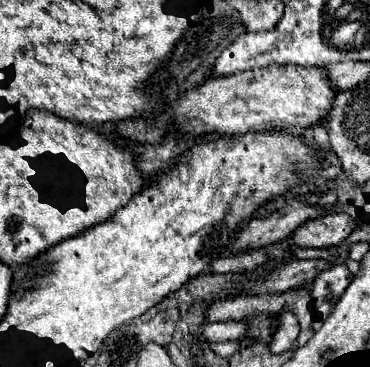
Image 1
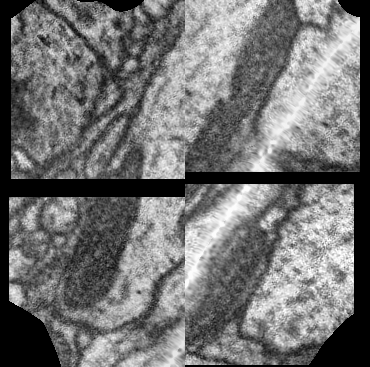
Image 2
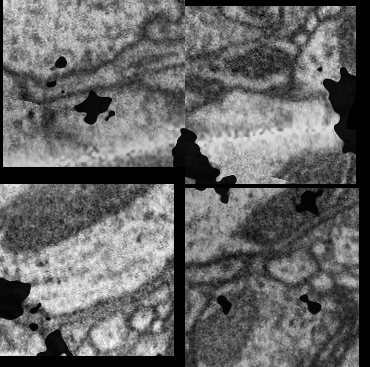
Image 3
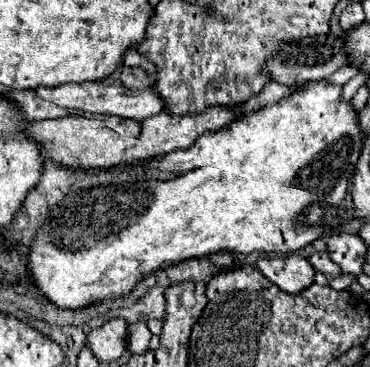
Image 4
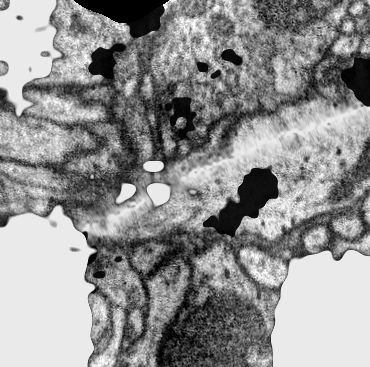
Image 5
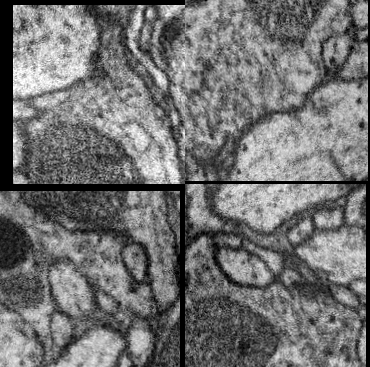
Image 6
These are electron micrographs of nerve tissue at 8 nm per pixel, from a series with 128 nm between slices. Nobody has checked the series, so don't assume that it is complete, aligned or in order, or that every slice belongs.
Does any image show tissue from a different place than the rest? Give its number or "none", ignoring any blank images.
none

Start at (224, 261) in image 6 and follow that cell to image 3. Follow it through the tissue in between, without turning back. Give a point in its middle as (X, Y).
(299, 268)

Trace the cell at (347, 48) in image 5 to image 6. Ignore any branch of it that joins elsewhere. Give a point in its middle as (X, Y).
(336, 50)

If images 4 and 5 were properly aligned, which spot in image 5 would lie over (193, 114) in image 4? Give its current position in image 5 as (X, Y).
(203, 119)

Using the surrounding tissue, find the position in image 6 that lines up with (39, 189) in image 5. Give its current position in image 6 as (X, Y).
(41, 201)

